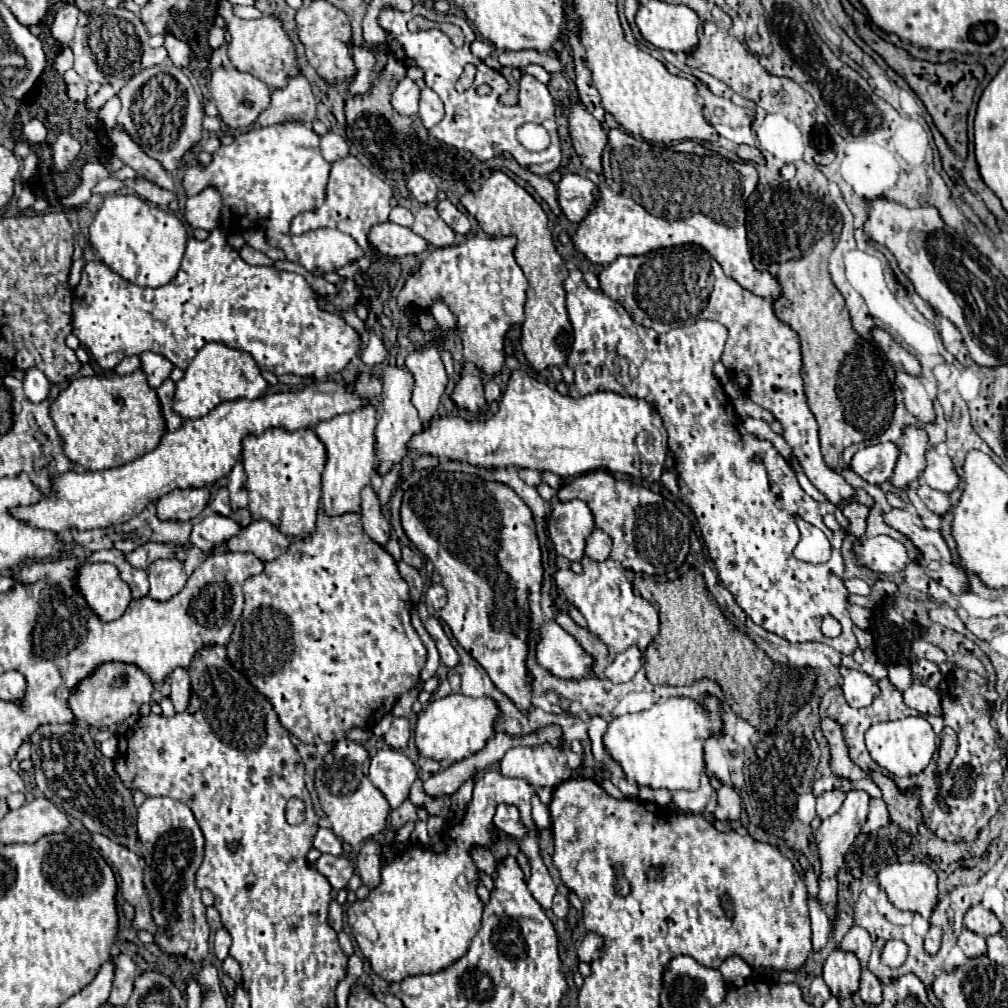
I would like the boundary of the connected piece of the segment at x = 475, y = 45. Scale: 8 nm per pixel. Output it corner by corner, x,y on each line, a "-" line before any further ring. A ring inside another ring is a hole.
475,40
470,46
471,52
481,60
489,57
492,53
492,46
486,42

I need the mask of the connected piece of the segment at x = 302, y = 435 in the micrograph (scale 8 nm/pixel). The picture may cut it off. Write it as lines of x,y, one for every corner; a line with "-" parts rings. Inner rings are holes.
267,429
259,437
243,439
243,467
247,473
249,511
253,519
265,519
287,537
311,535
316,529
321,501
321,473
327,461
325,445
313,429

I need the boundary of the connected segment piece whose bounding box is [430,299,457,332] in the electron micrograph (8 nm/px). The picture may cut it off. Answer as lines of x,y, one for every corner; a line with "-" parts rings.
437,299
435,303
430,307
430,311
437,321
441,331
448,331
457,328
457,320
455,316
450,312
449,308
441,299

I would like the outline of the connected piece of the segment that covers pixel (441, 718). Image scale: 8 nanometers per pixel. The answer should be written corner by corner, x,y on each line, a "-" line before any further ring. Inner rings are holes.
451,693
443,699
431,701
429,707
419,713
415,725
415,745
423,757
457,763
475,755
487,745
487,741
495,735
495,723
499,719
499,705
491,697
467,697
461,693

